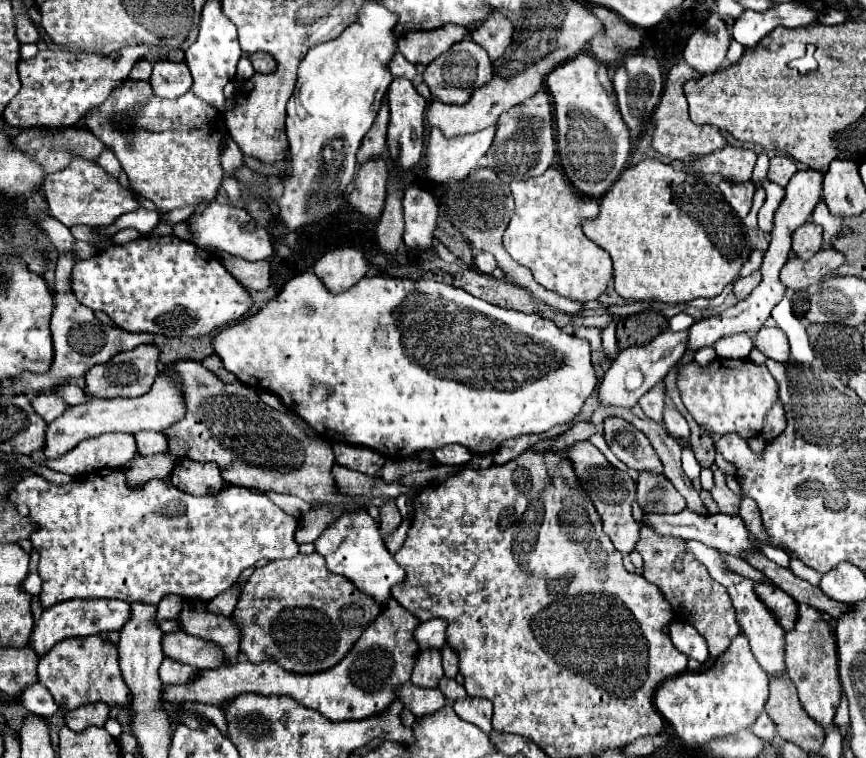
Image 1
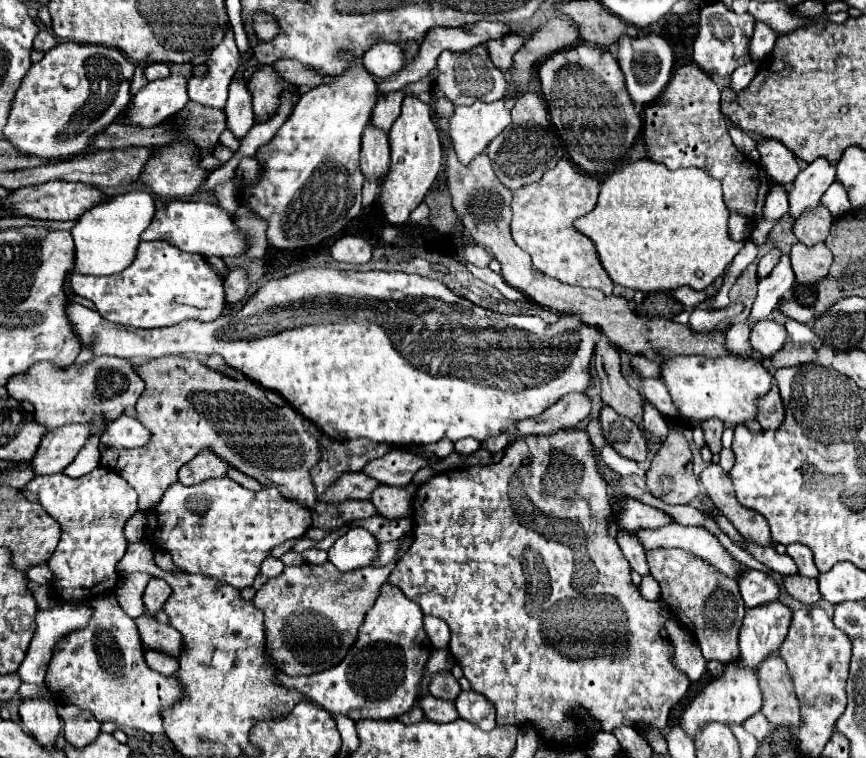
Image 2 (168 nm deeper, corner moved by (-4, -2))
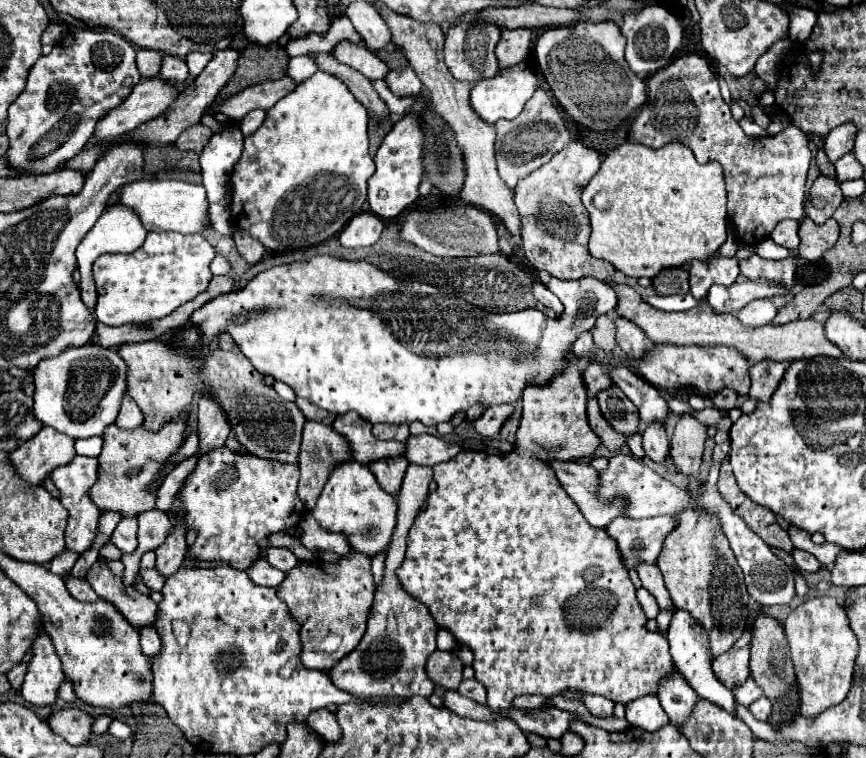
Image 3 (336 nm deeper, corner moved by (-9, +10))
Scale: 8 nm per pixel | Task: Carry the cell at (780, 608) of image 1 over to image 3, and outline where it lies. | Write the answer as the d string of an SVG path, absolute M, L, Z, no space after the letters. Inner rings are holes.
M756 606L750 612L748 618L748 626L742 632L742 636L738 638L738 642L726 650L724 654L716 656L712 660L712 670L716 674L716 678L722 684L728 684L728 688L732 688L732 684L742 684L748 676L750 676L750 668L748 668L748 660L750 660L750 642L752 642L752 628L754 628L754 620L762 614L762 608Z

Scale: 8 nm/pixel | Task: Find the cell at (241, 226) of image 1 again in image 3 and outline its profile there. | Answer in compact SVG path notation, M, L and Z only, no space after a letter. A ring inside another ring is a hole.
M138 180L122 186L120 202L134 208L148 232L180 232L184 236L204 234L212 228L204 186L180 180Z

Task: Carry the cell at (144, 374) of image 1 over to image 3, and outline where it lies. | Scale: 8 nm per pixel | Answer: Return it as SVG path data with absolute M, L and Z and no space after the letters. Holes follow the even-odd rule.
M98 344L72 346L54 358L44 358L34 370L34 416L76 440L104 436L106 428L116 422L120 402L128 390L126 372L128 366L118 352Z

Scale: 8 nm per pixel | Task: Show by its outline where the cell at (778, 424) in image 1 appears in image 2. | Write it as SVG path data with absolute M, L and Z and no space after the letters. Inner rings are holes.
M775 380L771 384L771 392L767 392L767 396L759 398L757 422L765 430L775 430L783 422L783 402L779 398L779 390L777 390Z

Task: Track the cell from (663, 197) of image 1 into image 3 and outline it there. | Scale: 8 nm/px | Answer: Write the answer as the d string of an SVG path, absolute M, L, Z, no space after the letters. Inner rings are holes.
M626 142L606 154L600 172L582 192L582 204L592 222L590 254L610 262L616 270L632 278L654 278L660 270L680 268L692 260L706 262L726 242L726 196L724 172L718 162L700 164L684 144L664 144L654 150Z

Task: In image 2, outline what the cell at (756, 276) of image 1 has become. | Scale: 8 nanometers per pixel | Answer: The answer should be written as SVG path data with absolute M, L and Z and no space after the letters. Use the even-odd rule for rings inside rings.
M775 246L775 248L771 248L761 260L759 260L759 268L757 268L757 276L759 278L765 278L773 268L775 268L775 264L779 262L779 258L781 258L781 250Z

